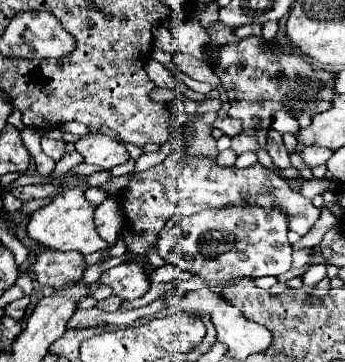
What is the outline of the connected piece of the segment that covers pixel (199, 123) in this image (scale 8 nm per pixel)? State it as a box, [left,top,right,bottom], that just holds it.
[121,111,321,255]

